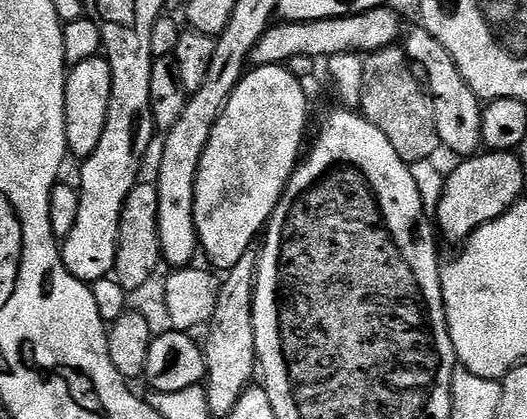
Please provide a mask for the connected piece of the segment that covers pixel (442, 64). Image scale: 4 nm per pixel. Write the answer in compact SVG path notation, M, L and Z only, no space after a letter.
M424 29L416 30L404 36L403 50L420 68L423 75L425 70L424 78L427 80L427 87L433 98L435 125L439 129L442 148L446 152L449 150L461 155L457 157L472 157L483 147L481 141L482 100L478 99L477 94L470 89L465 78L459 73L451 53L447 53L447 49L443 49L443 45L439 45L439 41L431 37L431 33L427 33Z

